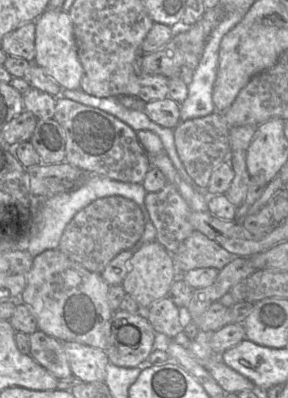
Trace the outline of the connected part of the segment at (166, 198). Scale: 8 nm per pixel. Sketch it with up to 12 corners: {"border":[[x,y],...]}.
{"border":[[167,182],[146,193],[156,240],[169,253],[194,230],[192,210]]}

